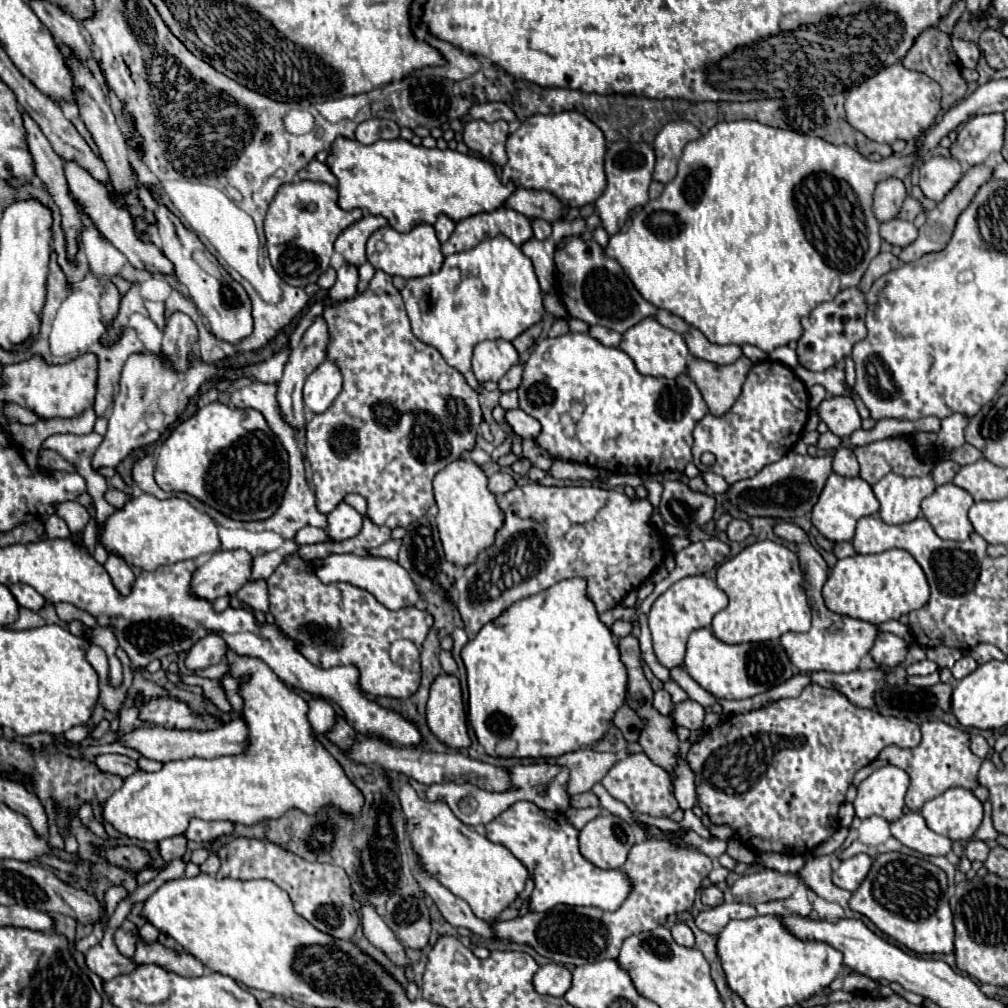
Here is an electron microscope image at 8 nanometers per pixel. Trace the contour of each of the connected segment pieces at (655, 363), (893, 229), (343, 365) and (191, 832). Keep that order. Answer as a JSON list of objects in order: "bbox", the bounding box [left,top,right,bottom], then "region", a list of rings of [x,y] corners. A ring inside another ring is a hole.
[{"bbox":[620,318,688,378],"region":[[[644,318],[640,324],[628,328],[624,334],[620,348],[634,360],[640,374],[646,376],[662,376],[662,378],[678,378],[688,368],[688,346],[684,338],[670,328],[664,328],[656,318]]]},{"bbox":[880,218,918,248],"region":[[[896,218],[896,220],[888,220],[888,222],[880,224],[880,236],[882,236],[884,242],[888,242],[892,246],[906,248],[916,240],[918,230],[912,222]]]},{"bbox":[304,270,482,528],"region":[[[376,270],[364,294],[330,304],[324,310],[324,318],[332,336],[328,358],[336,360],[342,370],[344,388],[326,412],[314,414],[306,424],[304,458],[310,466],[318,510],[328,514],[346,494],[356,492],[366,498],[368,518],[374,524],[408,528],[434,506],[432,476],[474,448],[474,438],[482,422],[478,394],[468,386],[462,372],[446,364],[434,346],[424,344],[412,334],[402,296],[386,272]]]},{"bbox":[184,818,234,842],"region":[[[192,818],[184,836],[186,836],[188,840],[194,840],[194,842],[212,842],[212,840],[216,840],[218,836],[232,834],[232,828],[234,828],[234,824],[232,824],[232,822],[226,822],[226,820],[204,822],[204,820]]]}]

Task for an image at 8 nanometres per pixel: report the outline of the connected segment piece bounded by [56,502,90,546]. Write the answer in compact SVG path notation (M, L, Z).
M64 502L64 504L56 506L56 512L68 524L68 528L72 532L72 538L74 538L74 544L80 546L78 536L84 530L88 518L90 518L90 514L86 512L86 508L82 504L78 504L78 502Z

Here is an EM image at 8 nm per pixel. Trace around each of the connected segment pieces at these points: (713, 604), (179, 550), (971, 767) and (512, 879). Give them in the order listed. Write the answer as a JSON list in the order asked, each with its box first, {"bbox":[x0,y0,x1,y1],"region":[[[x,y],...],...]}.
[{"bbox":[648,576,728,670],"region":[[[688,576],[684,580],[678,580],[672,584],[660,598],[652,604],[652,610],[648,614],[648,624],[652,632],[652,644],[654,654],[662,666],[668,670],[678,668],[684,664],[684,648],[686,640],[694,630],[710,628],[712,618],[728,606],[728,596],[716,586],[714,580],[706,576]]]},{"bbox":[98,494,220,570],"region":[[[140,494],[132,496],[122,508],[116,508],[114,514],[106,518],[98,534],[98,544],[102,544],[108,554],[124,558],[130,566],[156,570],[162,564],[174,564],[210,554],[220,546],[220,540],[216,522],[208,514],[198,512],[186,500],[158,500],[152,494]]]},{"bbox":[878,720,982,810],"region":[[[940,720],[922,724],[922,742],[912,750],[902,750],[896,746],[888,746],[878,754],[878,760],[884,764],[894,764],[902,768],[910,776],[910,786],[906,792],[906,806],[910,810],[920,810],[924,802],[944,794],[950,788],[968,788],[974,790],[976,776],[982,760],[970,752],[970,736],[968,732],[948,726]]]},{"bbox":[392,778,528,922],"region":[[[398,778],[392,780],[400,784],[400,804],[406,818],[406,832],[420,868],[434,876],[452,894],[466,900],[478,918],[488,922],[496,920],[496,916],[524,890],[528,872],[522,862],[516,860],[508,848],[490,842],[486,836],[462,824],[446,802],[426,802],[416,796],[408,782]]]}]

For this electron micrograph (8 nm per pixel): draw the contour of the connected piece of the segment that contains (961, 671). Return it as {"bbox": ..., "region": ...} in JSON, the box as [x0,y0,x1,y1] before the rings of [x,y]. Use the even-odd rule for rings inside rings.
{"bbox":[952,656,978,680],"region":[[[962,656],[956,664],[954,664],[954,668],[952,668],[952,674],[954,674],[954,678],[956,680],[962,680],[964,676],[968,676],[970,672],[974,672],[976,670],[976,666],[978,666],[978,662],[972,658],[972,656]]]}

